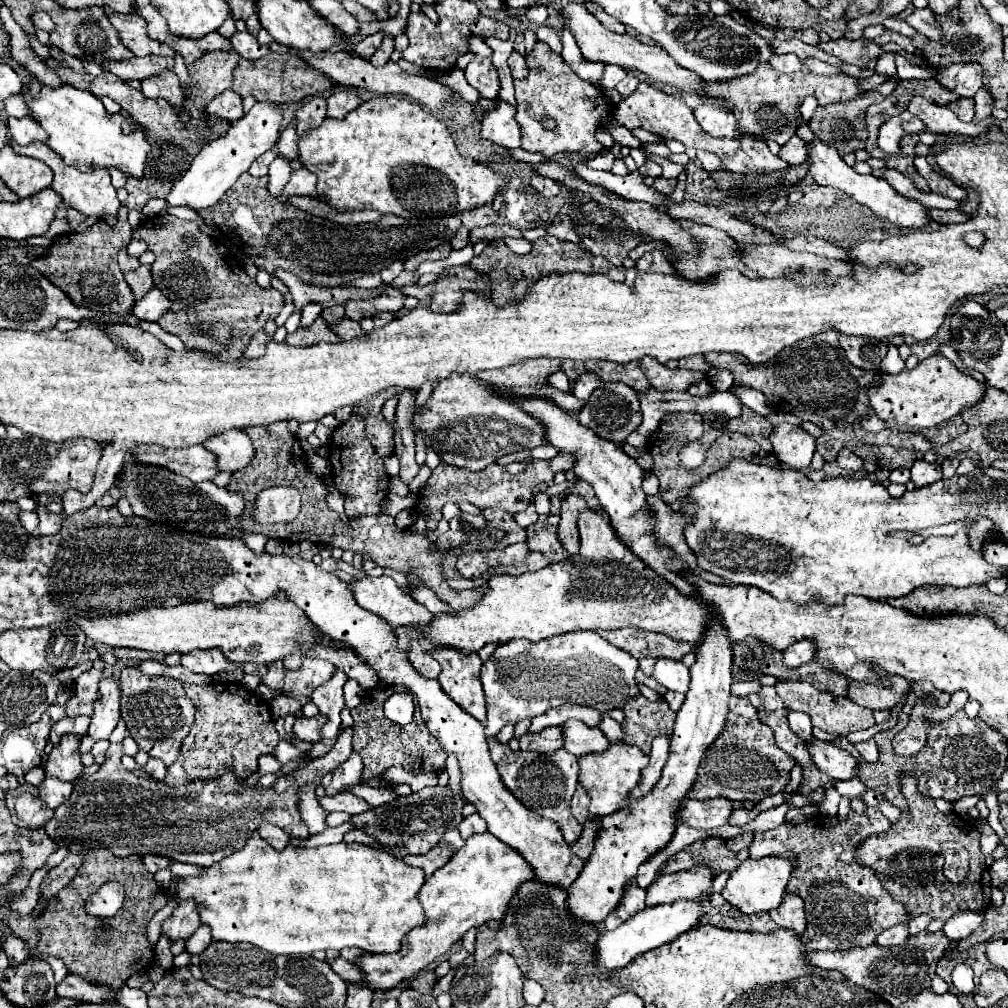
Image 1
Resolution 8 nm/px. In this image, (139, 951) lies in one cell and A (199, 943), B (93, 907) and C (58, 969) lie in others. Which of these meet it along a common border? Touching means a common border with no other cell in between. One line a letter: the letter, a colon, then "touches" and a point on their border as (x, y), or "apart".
A: apart
B: touches (95, 892)
C: touches (61, 960)

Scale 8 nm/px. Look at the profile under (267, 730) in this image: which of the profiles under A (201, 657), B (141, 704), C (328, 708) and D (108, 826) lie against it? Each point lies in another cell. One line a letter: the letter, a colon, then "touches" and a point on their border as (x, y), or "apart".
A: touches (234, 681)
B: touches (191, 725)
C: apart
D: touches (205, 778)

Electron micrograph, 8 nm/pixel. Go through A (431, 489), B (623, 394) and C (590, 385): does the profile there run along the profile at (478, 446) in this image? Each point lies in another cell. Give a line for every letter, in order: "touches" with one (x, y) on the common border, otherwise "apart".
A: touches (468, 468)
B: touches (581, 410)
C: touches (577, 397)

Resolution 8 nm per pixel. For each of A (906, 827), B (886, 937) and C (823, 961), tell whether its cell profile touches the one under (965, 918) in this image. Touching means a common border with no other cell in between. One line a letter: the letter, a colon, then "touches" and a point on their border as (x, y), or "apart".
A: touches (963, 910)
B: apart
C: touches (944, 935)

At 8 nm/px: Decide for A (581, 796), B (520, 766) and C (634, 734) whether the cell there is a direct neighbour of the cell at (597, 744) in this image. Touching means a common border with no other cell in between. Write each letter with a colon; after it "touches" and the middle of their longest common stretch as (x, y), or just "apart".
A: apart
B: touches (570, 753)
C: apart

